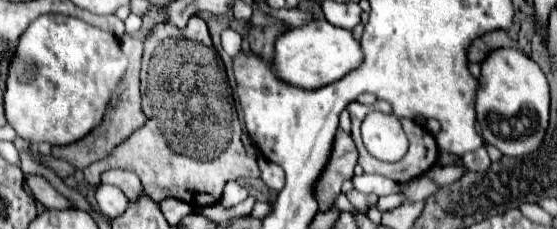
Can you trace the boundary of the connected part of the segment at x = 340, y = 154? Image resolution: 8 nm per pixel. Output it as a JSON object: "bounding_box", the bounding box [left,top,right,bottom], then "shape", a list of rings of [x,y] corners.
{"bounding_box":[313,128,357,212],"shape":[[[339,128],[335,134],[331,158],[327,160],[327,166],[323,168],[323,174],[319,176],[313,188],[313,196],[319,204],[319,212],[325,212],[333,206],[333,202],[341,194],[341,184],[353,178],[355,164],[357,164],[357,148],[351,140],[351,134]]]}

